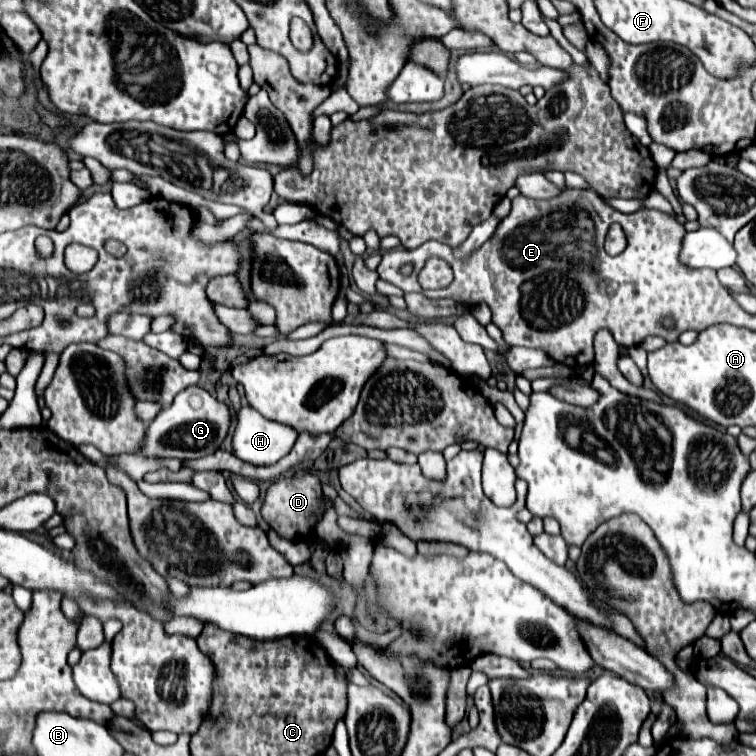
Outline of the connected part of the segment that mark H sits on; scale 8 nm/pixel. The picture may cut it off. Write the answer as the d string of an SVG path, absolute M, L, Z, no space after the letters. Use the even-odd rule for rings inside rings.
M243 406L237 412L237 426L233 432L233 454L239 460L245 460L255 466L271 466L271 464L279 462L293 448L295 440L297 440L297 432L293 428L287 428L285 424L263 418L251 406Z

